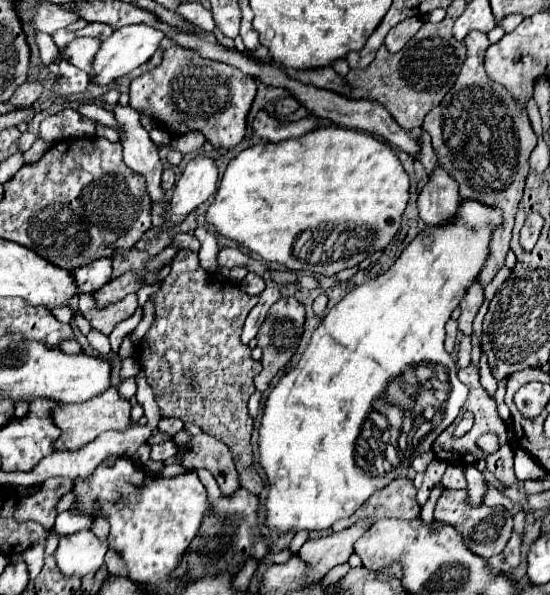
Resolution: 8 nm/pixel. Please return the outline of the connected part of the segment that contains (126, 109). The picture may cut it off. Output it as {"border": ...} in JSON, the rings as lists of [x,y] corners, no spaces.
{"border":[[[114,106],[114,118],[122,130],[120,142],[124,148],[124,162],[134,172],[142,174],[148,182],[148,194],[158,202],[166,202],[166,194],[160,188],[160,176],[162,176],[162,160],[158,156],[158,148],[150,140],[148,132],[140,124],[140,114],[132,110],[130,106]]]}

